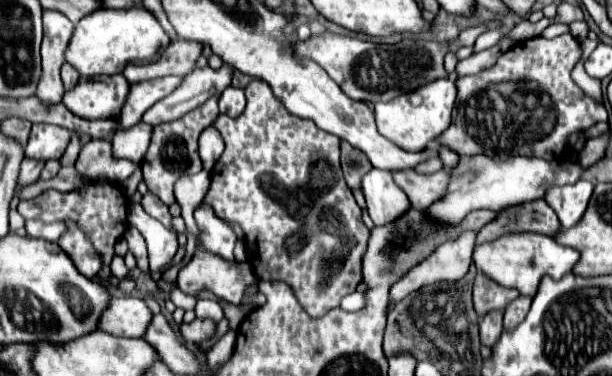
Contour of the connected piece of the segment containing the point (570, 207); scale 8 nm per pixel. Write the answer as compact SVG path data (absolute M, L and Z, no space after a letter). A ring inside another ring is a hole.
M580 180L572 186L560 186L560 188L548 190L546 202L558 214L562 228L572 228L582 218L582 214L586 212L588 200L592 196L592 190L594 186L586 180Z

